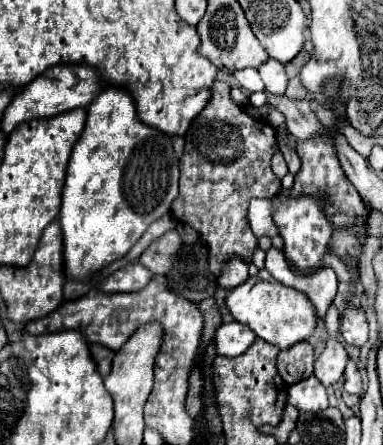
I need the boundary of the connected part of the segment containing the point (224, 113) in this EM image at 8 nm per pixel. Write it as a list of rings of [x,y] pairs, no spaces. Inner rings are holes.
[[[215,81],[207,109],[203,109],[187,129],[185,151],[181,155],[179,195],[171,205],[171,215],[191,225],[205,241],[209,249],[209,271],[215,277],[221,275],[221,267],[231,257],[251,261],[257,239],[245,215],[251,197],[267,199],[281,189],[281,179],[271,171],[275,147],[275,129],[267,121],[247,115],[247,111],[231,99],[231,87],[223,81]]]

